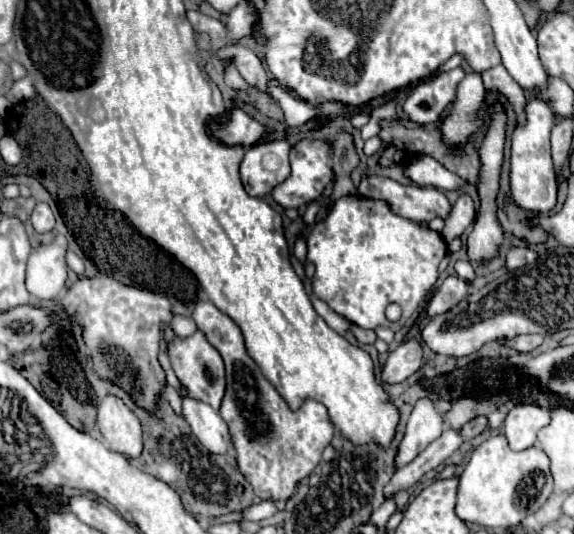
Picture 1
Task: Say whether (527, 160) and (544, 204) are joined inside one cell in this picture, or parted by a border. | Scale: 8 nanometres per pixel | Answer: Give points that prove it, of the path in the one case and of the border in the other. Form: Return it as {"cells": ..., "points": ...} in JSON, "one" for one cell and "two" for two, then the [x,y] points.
{"cells":"one","points":[[535,182]]}

